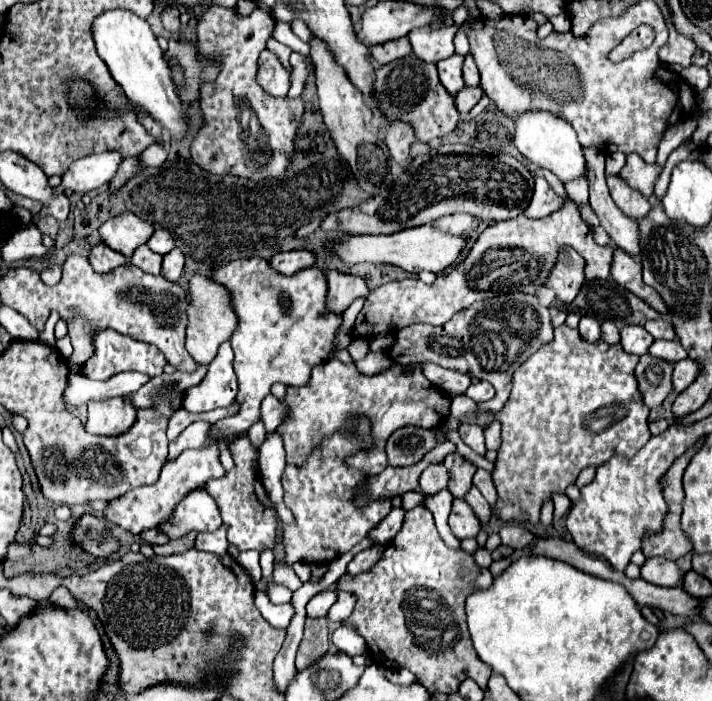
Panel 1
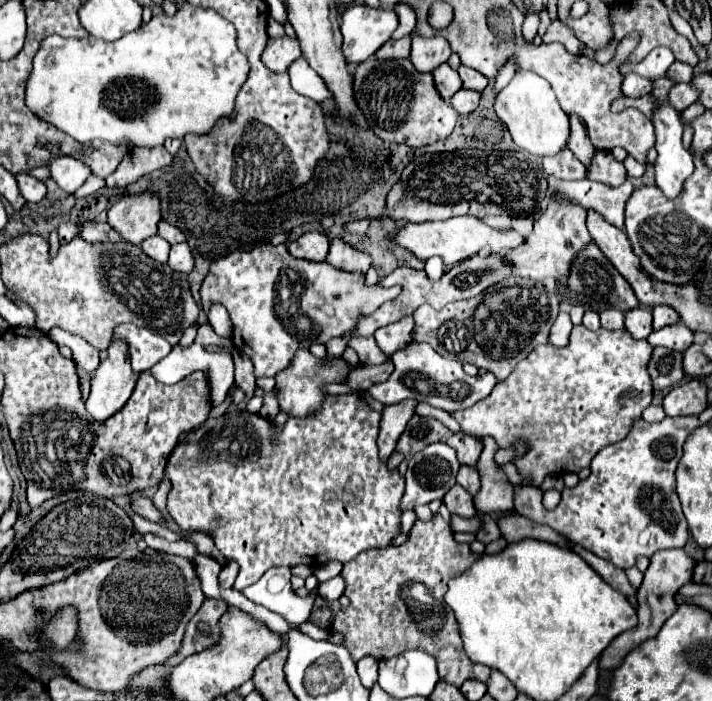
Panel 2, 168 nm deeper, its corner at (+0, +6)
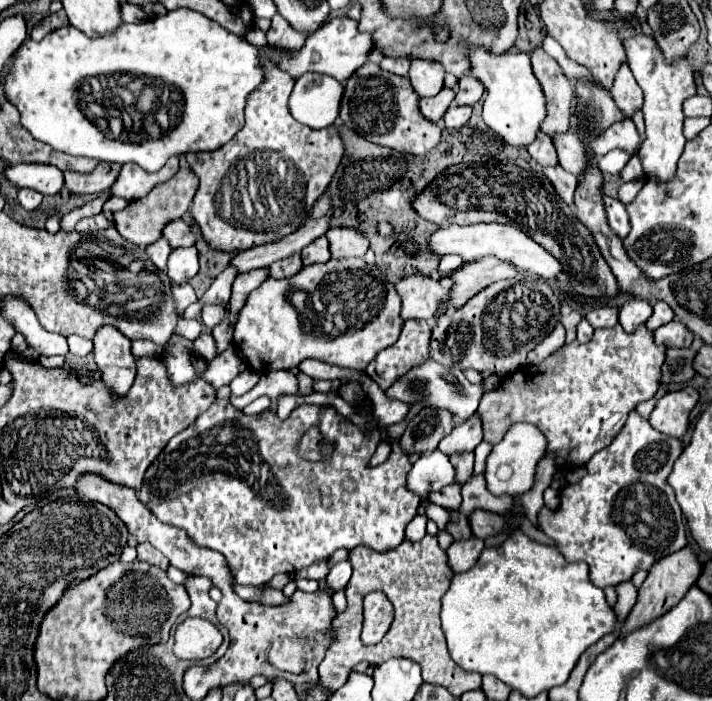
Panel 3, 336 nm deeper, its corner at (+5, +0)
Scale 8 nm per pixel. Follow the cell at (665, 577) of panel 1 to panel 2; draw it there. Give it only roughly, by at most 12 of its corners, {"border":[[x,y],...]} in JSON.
{"border":[[685,550],[651,556],[637,590],[637,626],[601,654],[601,674],[653,638],[675,612],[675,592],[691,580]]}

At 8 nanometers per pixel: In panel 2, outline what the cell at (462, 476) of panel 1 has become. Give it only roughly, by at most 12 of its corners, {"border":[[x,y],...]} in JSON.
{"border":[[455,432],[447,444],[461,464],[475,466],[483,450],[477,436]]}

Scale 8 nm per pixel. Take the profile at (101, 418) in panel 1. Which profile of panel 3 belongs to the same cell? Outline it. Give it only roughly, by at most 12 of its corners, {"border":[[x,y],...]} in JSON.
{"border":[[102,326],[94,336],[100,380],[114,400],[130,390],[130,340]]}

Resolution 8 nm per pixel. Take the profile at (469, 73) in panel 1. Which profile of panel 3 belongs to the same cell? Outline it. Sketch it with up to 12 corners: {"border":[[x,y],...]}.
{"border":[[472,76],[458,80],[456,104],[472,106],[484,88]]}

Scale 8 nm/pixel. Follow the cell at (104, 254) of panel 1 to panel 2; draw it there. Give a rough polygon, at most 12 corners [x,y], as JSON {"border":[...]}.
{"border":[[83,222],[87,242],[119,242],[121,236],[105,222]]}

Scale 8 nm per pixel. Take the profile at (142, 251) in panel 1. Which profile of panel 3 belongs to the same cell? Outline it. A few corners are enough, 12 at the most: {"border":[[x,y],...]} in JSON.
{"border":[[160,238],[146,246],[146,254],[160,270],[172,252],[170,244]]}

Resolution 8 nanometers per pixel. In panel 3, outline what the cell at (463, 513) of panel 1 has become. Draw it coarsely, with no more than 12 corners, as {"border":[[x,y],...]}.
{"border":[[460,486],[448,488],[430,496],[432,504],[446,510],[458,510],[462,502]]}

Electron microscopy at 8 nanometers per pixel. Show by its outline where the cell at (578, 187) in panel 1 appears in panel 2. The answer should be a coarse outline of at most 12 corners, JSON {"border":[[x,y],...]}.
{"border":[[567,148],[545,156],[545,174],[581,180],[585,166]]}

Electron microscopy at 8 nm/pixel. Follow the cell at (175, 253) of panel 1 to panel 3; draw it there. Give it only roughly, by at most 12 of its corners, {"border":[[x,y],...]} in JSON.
{"border":[[194,246],[172,250],[168,274],[172,282],[188,282],[198,272]]}

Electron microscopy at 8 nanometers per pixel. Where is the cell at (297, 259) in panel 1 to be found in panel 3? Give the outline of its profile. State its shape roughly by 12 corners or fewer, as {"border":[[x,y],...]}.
{"border":[[326,236],[302,250],[304,266],[328,262]]}

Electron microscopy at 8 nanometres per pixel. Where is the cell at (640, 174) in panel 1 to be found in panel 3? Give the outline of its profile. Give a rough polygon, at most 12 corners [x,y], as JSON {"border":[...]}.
{"border":[[638,156],[630,162],[620,172],[624,182],[638,180],[644,176]]}

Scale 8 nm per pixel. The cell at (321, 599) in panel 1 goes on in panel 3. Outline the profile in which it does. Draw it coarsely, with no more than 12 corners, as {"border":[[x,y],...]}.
{"border":[[348,562],[336,564],[326,576],[330,592],[344,590],[352,568]]}

